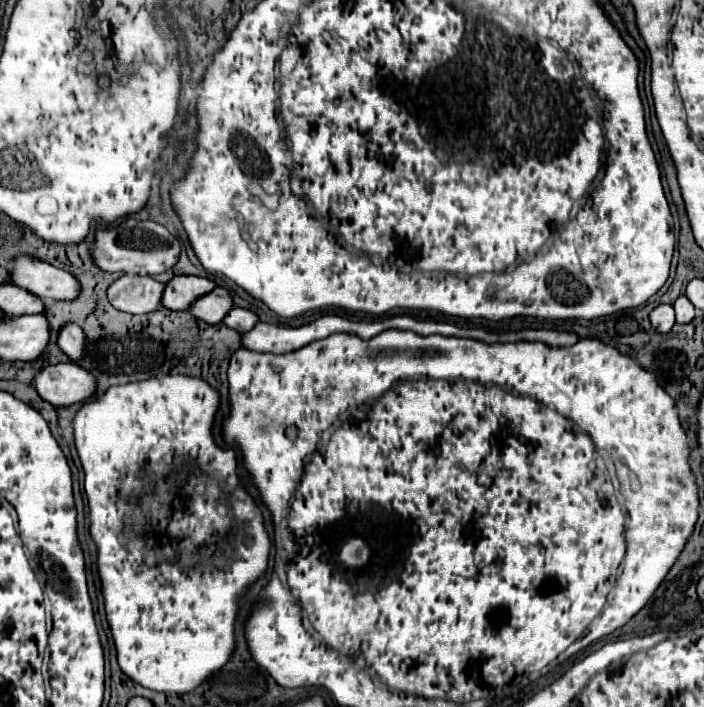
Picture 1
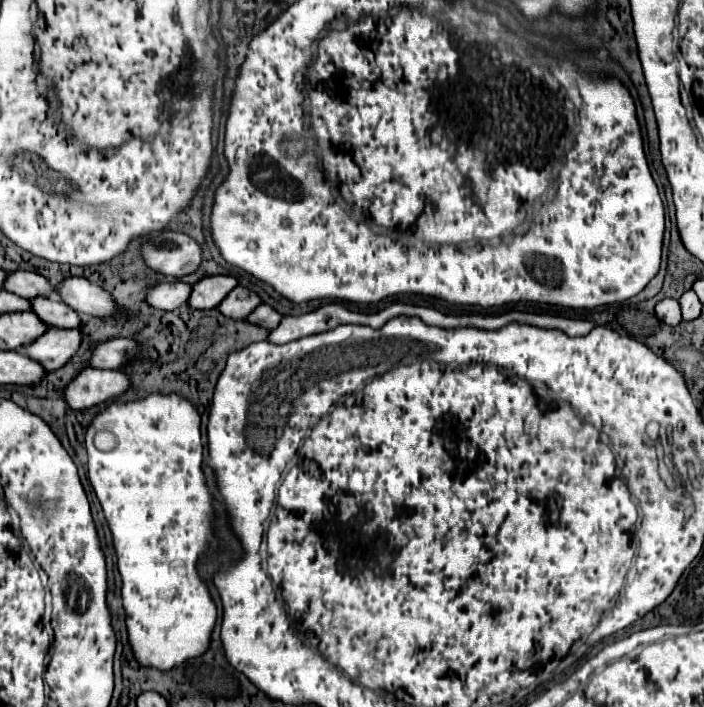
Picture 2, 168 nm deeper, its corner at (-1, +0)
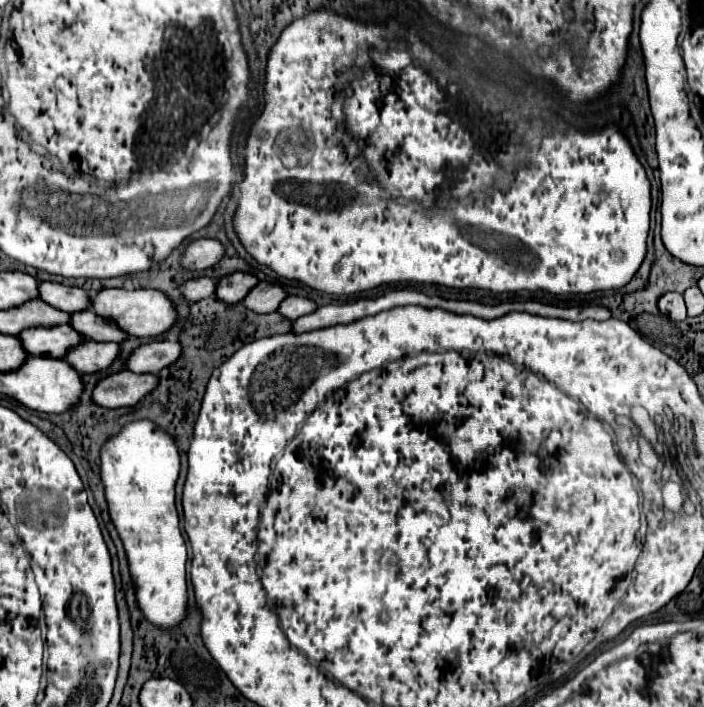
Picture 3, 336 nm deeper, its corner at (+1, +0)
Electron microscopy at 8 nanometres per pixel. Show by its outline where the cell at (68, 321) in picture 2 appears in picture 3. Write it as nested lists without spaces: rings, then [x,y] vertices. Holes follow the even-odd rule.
[[[84,309],[84,311],[76,311],[70,315],[70,327],[80,333],[84,339],[92,339],[92,341],[114,341],[114,343],[120,343],[126,339],[126,335],[122,333],[122,329],[104,319],[104,317],[98,317],[96,313],[92,313],[90,309]]]

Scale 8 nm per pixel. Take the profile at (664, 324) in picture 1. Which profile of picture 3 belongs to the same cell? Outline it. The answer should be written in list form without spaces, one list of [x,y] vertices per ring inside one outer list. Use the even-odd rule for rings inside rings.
[[[666,293],[664,297],[660,297],[658,309],[662,315],[670,317],[672,321],[684,321],[686,319],[686,307],[684,307],[684,299],[680,293]]]

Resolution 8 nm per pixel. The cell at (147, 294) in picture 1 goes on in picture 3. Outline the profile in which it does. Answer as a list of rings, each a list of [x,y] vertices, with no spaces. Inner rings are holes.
[[[210,277],[190,279],[190,281],[182,283],[182,287],[180,287],[182,297],[186,301],[192,301],[192,303],[200,301],[200,299],[206,299],[206,297],[212,297],[214,289],[216,289],[216,279],[210,279]]]

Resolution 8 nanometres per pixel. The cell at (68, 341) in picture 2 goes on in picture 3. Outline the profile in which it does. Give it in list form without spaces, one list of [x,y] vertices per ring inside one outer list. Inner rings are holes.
[[[84,339],[78,345],[70,347],[64,359],[78,373],[94,373],[110,367],[116,355],[118,355],[118,343],[96,343]]]

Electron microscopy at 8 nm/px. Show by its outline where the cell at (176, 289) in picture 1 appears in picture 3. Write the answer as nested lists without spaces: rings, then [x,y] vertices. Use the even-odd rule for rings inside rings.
[[[236,271],[236,273],[224,275],[218,279],[214,297],[222,303],[240,303],[246,297],[248,289],[252,289],[256,283],[258,283],[258,279],[254,275]]]

